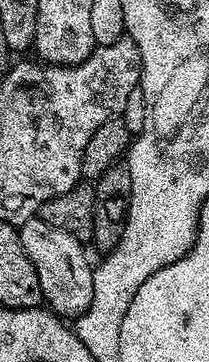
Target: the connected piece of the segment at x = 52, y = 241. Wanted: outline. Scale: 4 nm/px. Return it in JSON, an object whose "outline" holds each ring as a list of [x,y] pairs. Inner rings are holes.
{"outline":[[[39,217],[30,218],[21,224],[20,236],[27,256],[38,271],[45,304],[55,314],[66,319],[74,319],[87,312],[93,300],[94,267],[88,261],[83,242],[52,225],[46,225]]]}

